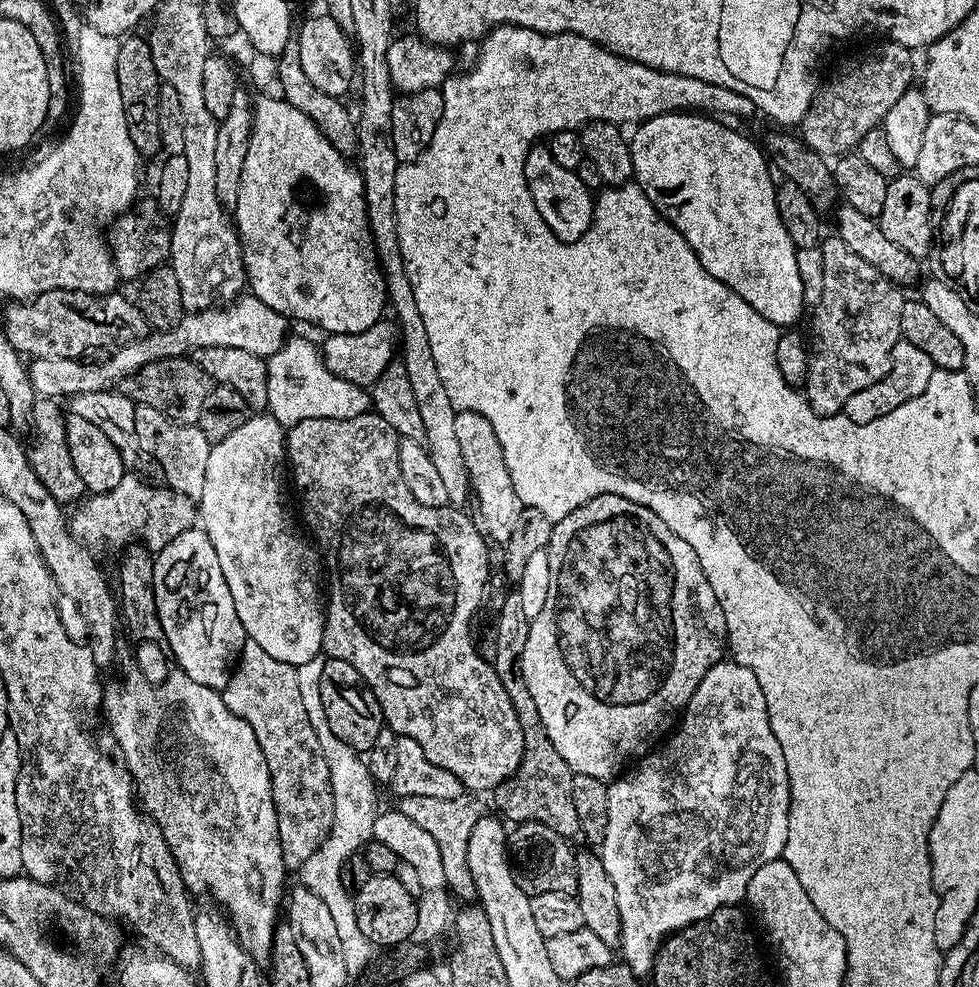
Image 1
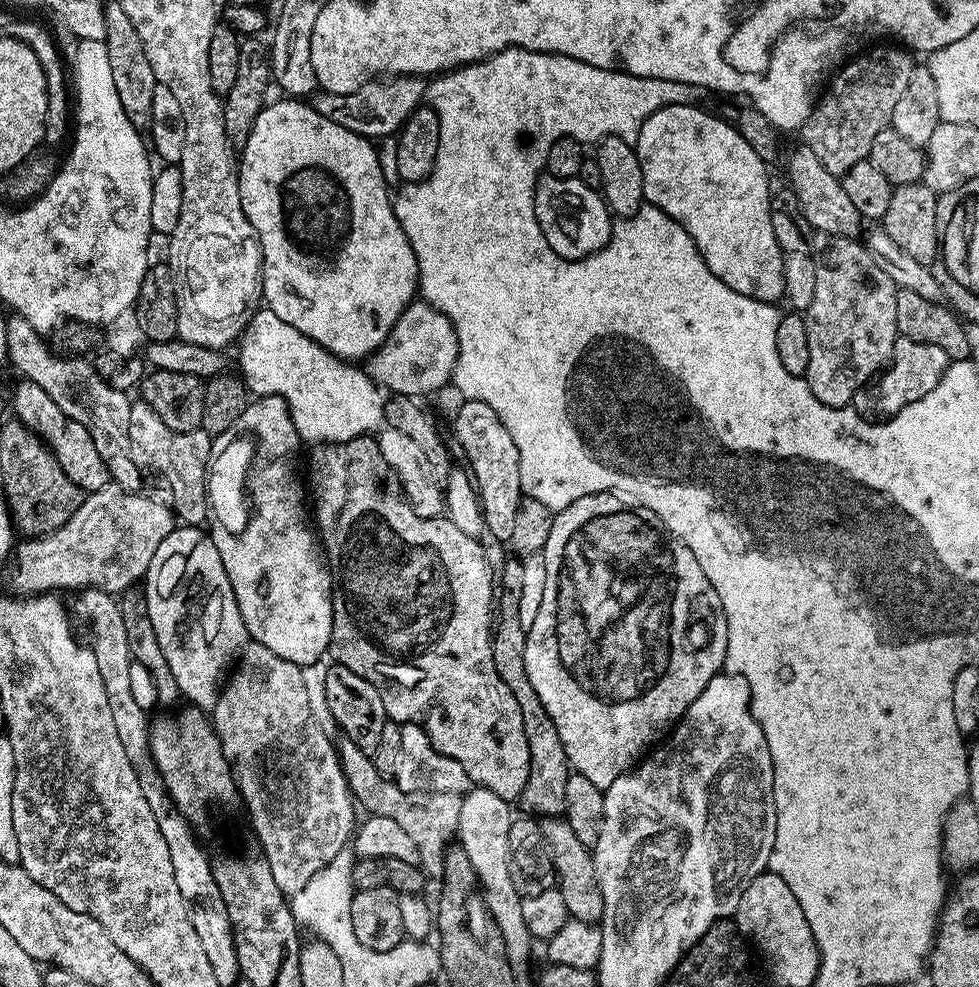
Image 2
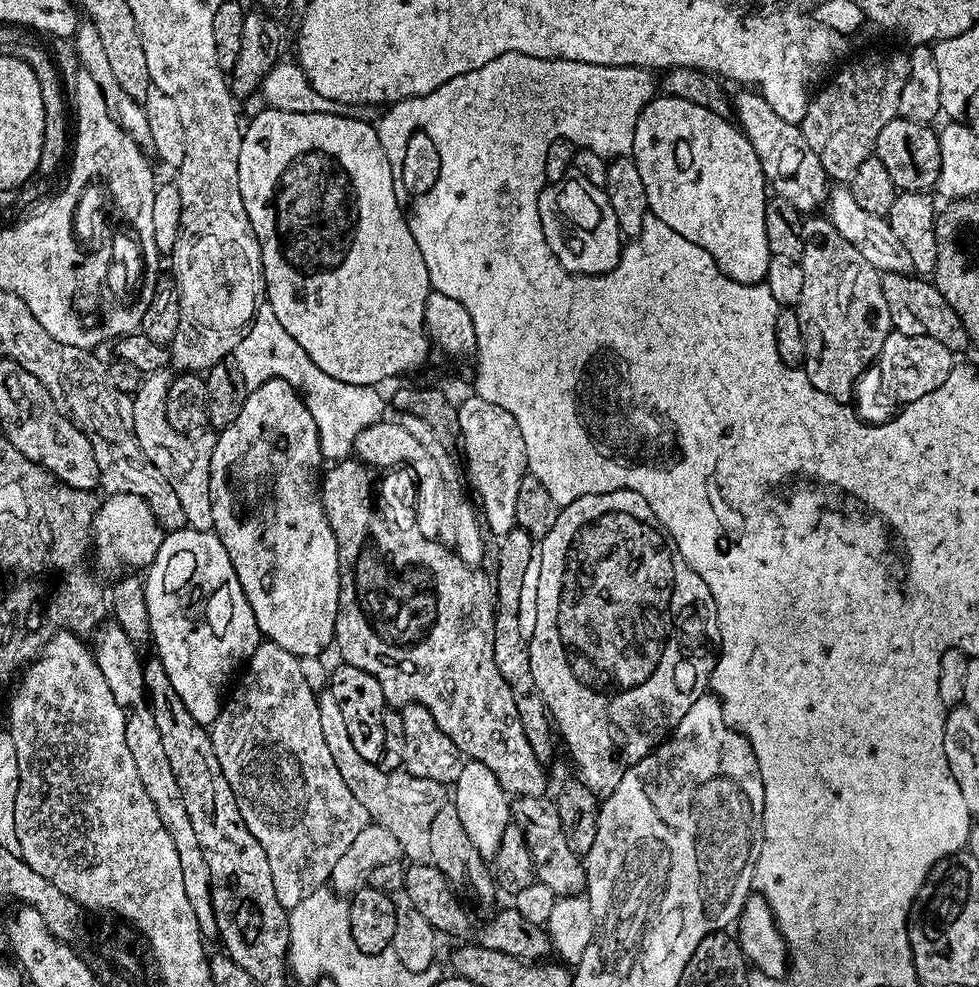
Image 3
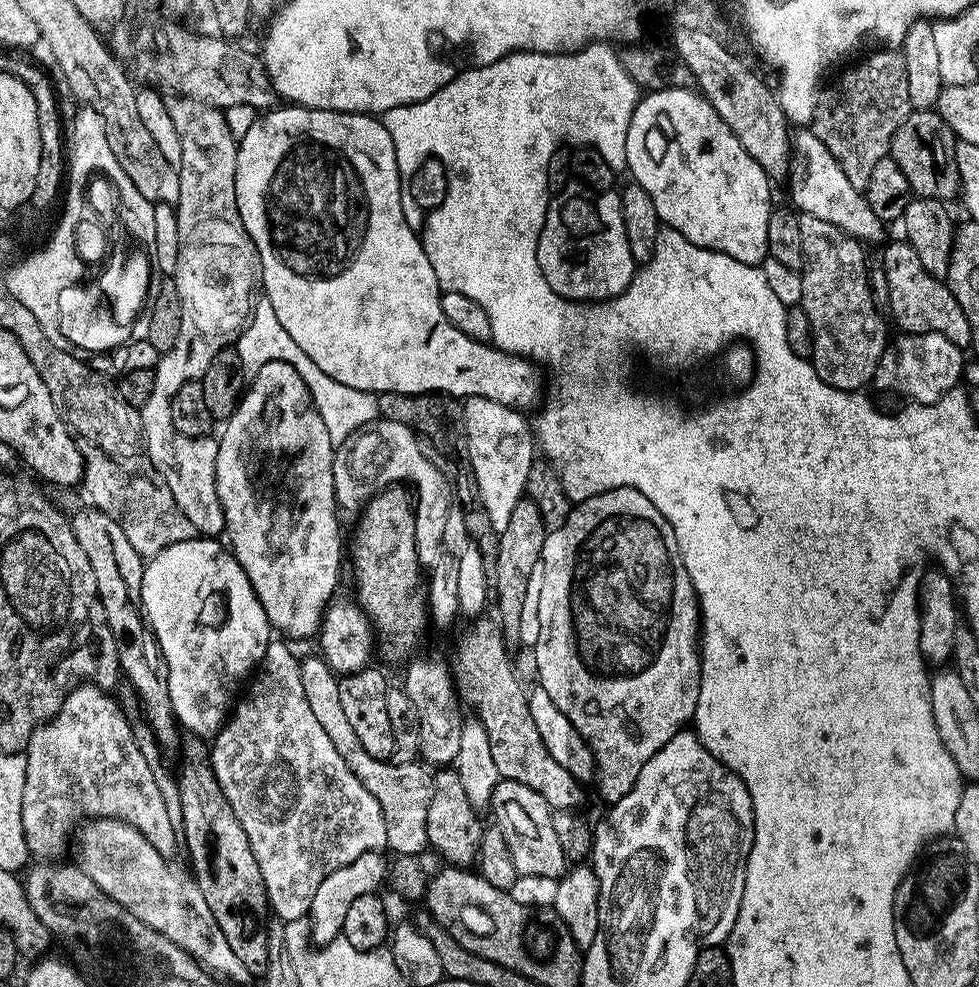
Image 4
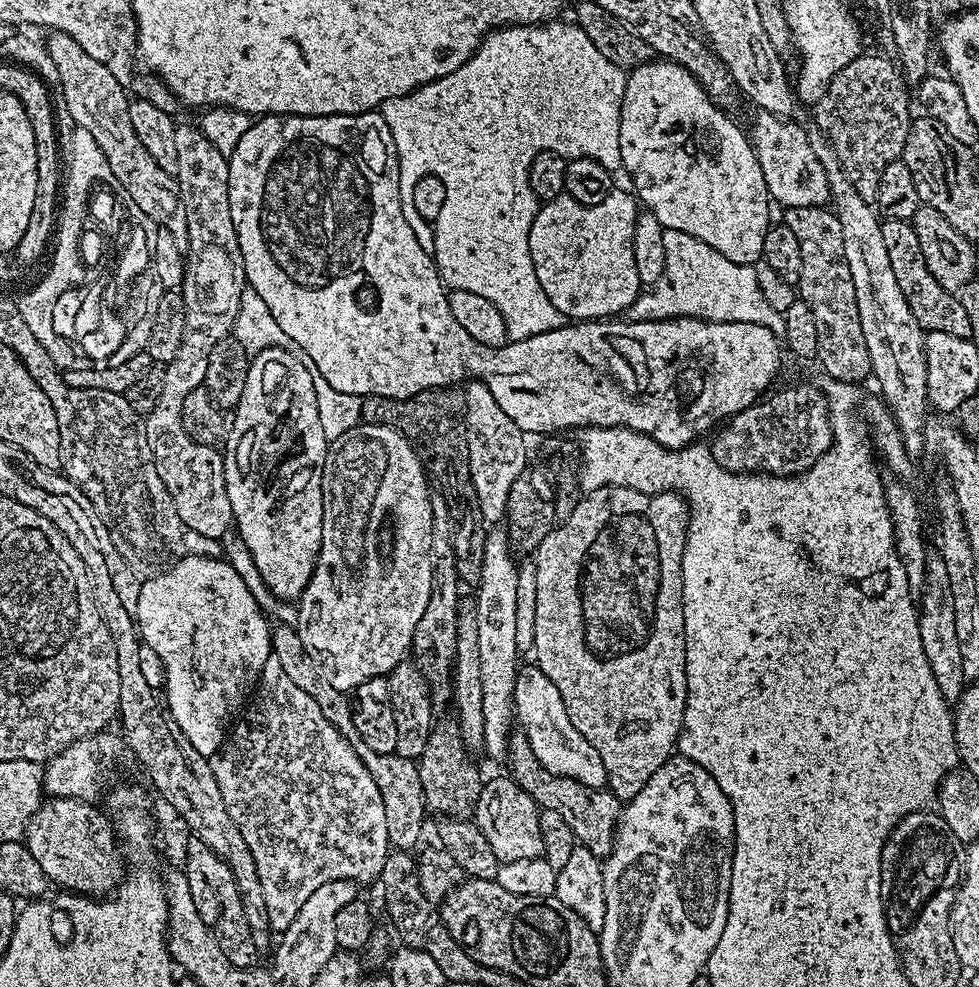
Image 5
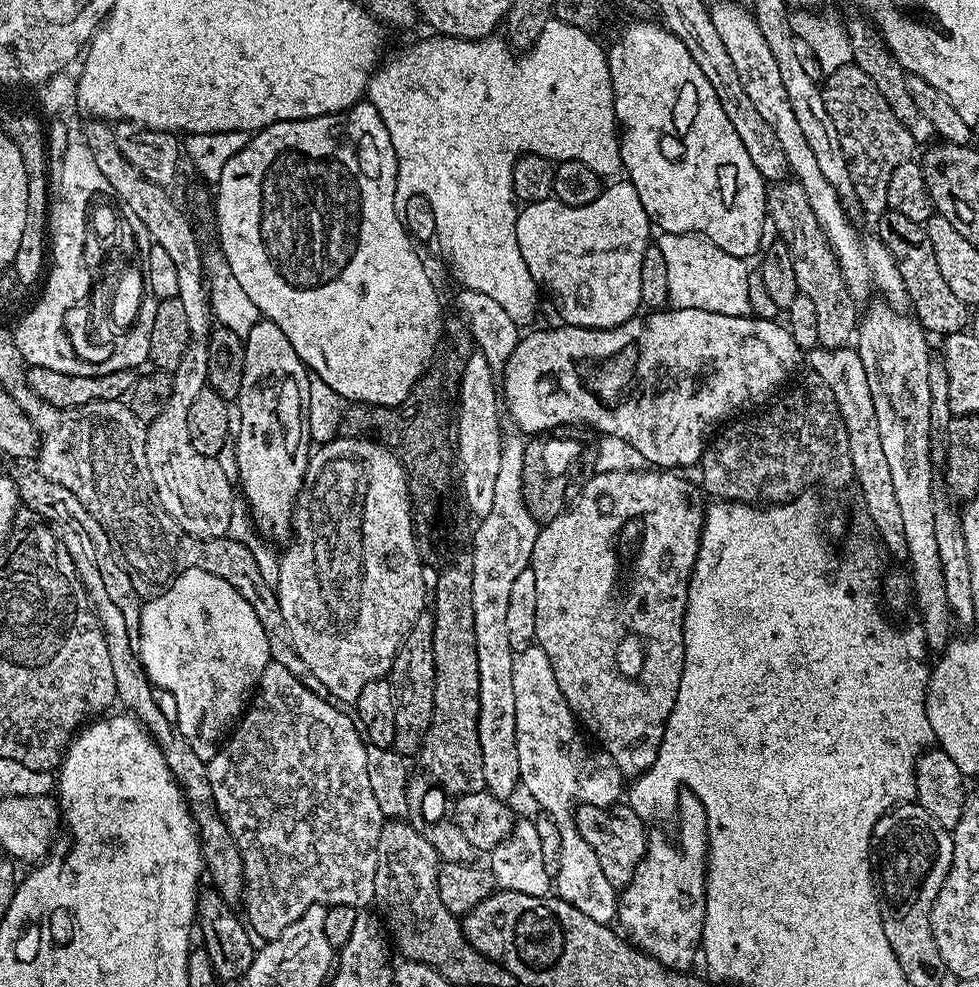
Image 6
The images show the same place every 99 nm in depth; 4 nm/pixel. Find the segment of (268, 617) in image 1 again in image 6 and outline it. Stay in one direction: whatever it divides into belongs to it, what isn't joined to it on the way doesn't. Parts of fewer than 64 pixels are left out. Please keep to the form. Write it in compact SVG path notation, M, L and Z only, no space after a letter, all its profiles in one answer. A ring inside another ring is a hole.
M261 319L252 327L244 341L246 350L246 370L242 370L242 390L240 407L240 433L235 433L236 476L238 488L244 491L248 499L248 508L252 511L252 520L264 536L273 536L276 540L287 541L291 537L292 515L298 510L300 491L304 488L304 475L310 459L310 433L308 431L308 399L310 398L309 371L298 358L290 338L274 326L274 322Z

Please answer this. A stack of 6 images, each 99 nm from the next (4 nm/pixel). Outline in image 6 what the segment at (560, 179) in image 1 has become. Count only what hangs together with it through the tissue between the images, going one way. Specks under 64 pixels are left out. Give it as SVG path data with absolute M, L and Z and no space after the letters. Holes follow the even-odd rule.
M621 182L621 184L609 183L599 198L594 202L590 202L590 206L566 206L560 200L549 198L542 202L524 204L521 209L515 215L518 250L522 250L522 262L526 262L526 270L530 270L530 274L535 278L537 285L543 291L545 288L552 295L552 300L556 303L556 308L560 311L561 321L564 324L573 324L579 328L613 328L619 324L625 324L627 320L631 320L633 316L641 311L642 254L646 254L646 250L650 246L648 235L654 232L654 228L642 206L642 198L638 198L638 190L634 190L632 184L627 182Z

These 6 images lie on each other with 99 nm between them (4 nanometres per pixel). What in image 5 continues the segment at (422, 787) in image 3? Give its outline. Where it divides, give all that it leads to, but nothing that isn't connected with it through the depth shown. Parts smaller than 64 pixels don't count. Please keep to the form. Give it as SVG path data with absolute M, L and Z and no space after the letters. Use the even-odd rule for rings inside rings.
M351 699L344 702L344 712L323 710L326 720L330 721L347 741L354 746L355 752L362 758L363 765L370 771L374 784L378 787L383 806L386 807L386 832L389 845L397 851L411 851L419 845L422 834L422 820L426 817L424 791L422 790L419 765L410 759L402 758L396 753L390 755L376 754L358 735L352 718Z

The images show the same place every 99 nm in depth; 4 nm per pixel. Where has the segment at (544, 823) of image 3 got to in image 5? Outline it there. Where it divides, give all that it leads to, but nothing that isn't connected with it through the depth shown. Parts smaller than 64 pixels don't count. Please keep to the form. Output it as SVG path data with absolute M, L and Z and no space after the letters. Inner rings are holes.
M511 775L485 779L476 799L474 823L486 834L486 842L503 863L519 860L534 860L543 853L542 830L540 829L540 808L526 790L516 785Z

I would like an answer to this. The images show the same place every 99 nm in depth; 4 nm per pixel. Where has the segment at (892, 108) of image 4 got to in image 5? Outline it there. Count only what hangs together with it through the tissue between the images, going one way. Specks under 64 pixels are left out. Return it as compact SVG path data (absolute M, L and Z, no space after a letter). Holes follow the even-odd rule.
M862 54L850 62L850 66L842 66L838 74L824 89L822 98L814 106L816 112L815 127L828 138L832 149L838 154L838 162L846 174L848 181L862 194L867 204L875 205L878 194L878 182L882 182L882 170L890 166L890 162L901 159L906 146L908 132L912 128L913 113L908 113L908 92L906 81L897 65L884 56L868 56Z

